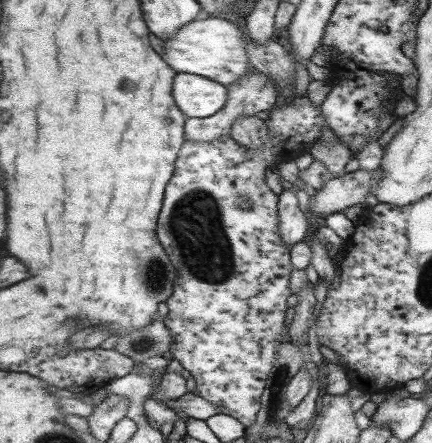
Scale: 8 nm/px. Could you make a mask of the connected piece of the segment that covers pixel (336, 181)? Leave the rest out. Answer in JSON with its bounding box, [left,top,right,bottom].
[311,169,381,219]

